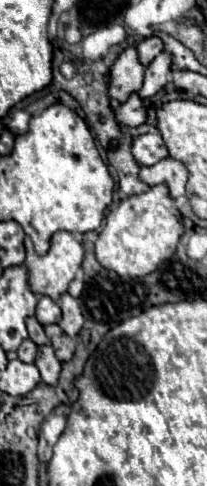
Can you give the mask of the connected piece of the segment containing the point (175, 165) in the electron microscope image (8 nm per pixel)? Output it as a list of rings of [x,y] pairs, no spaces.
[[[164,158],[154,166],[142,166],[138,178],[142,178],[142,182],[146,182],[148,186],[164,184],[164,186],[168,186],[170,196],[178,198],[178,196],[184,196],[188,170],[182,162],[172,160],[172,158]]]

